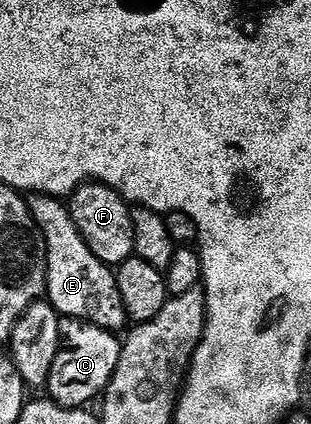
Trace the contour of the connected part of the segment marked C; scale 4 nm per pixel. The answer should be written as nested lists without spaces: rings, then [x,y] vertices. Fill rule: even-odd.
[[[67,317],[61,318],[60,338],[62,346],[48,378],[47,398],[60,407],[87,408],[91,399],[99,400],[108,390],[114,369],[118,369],[121,340],[98,325]]]

